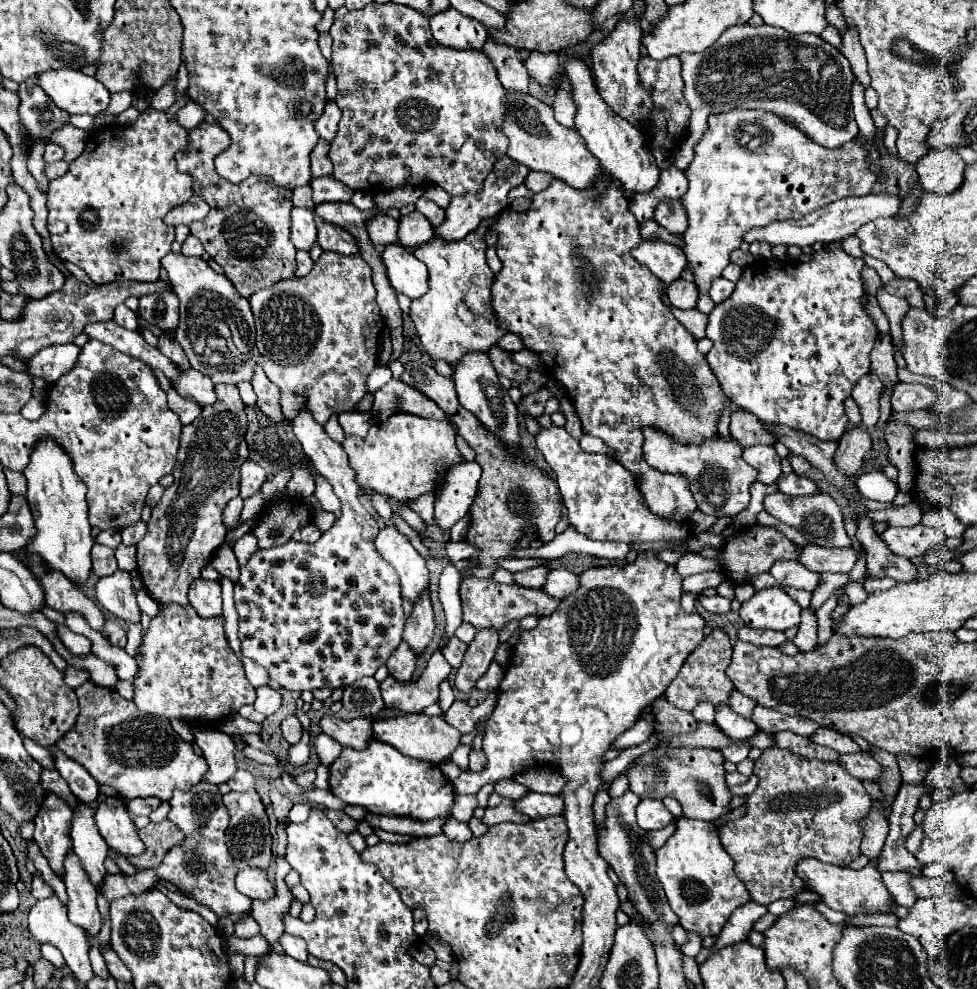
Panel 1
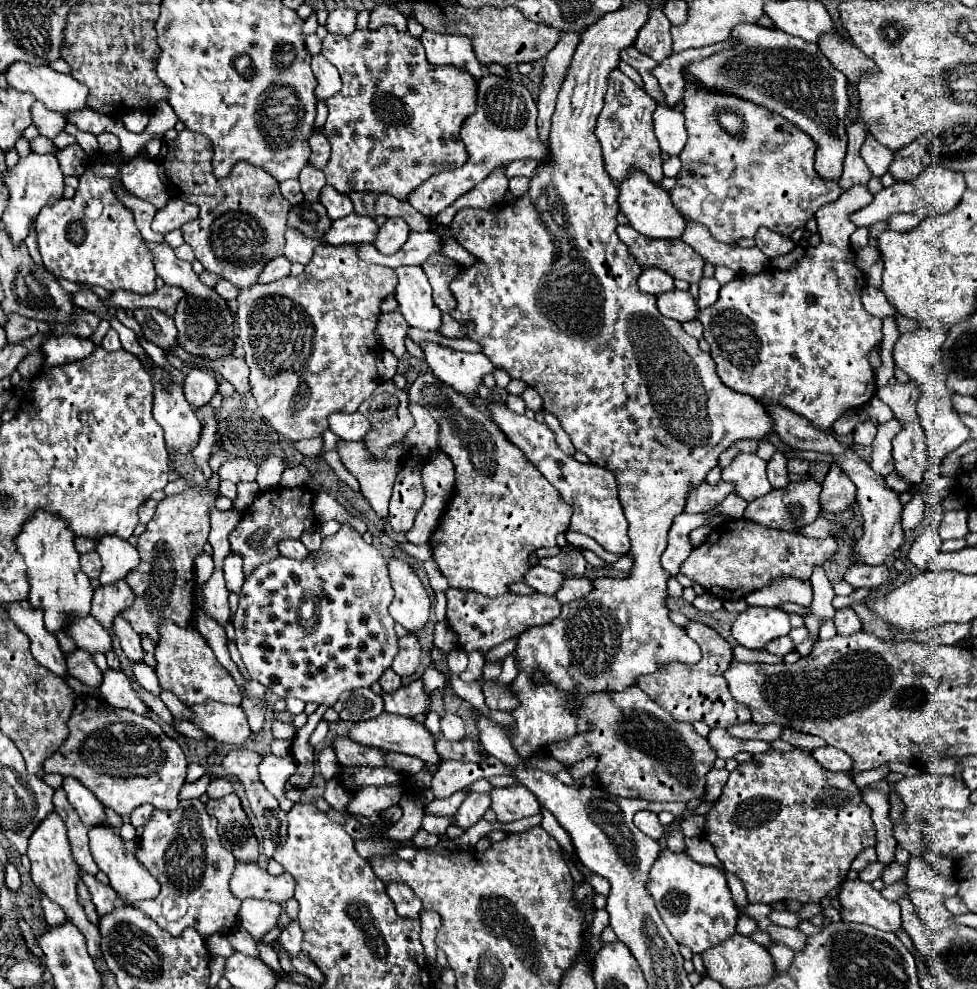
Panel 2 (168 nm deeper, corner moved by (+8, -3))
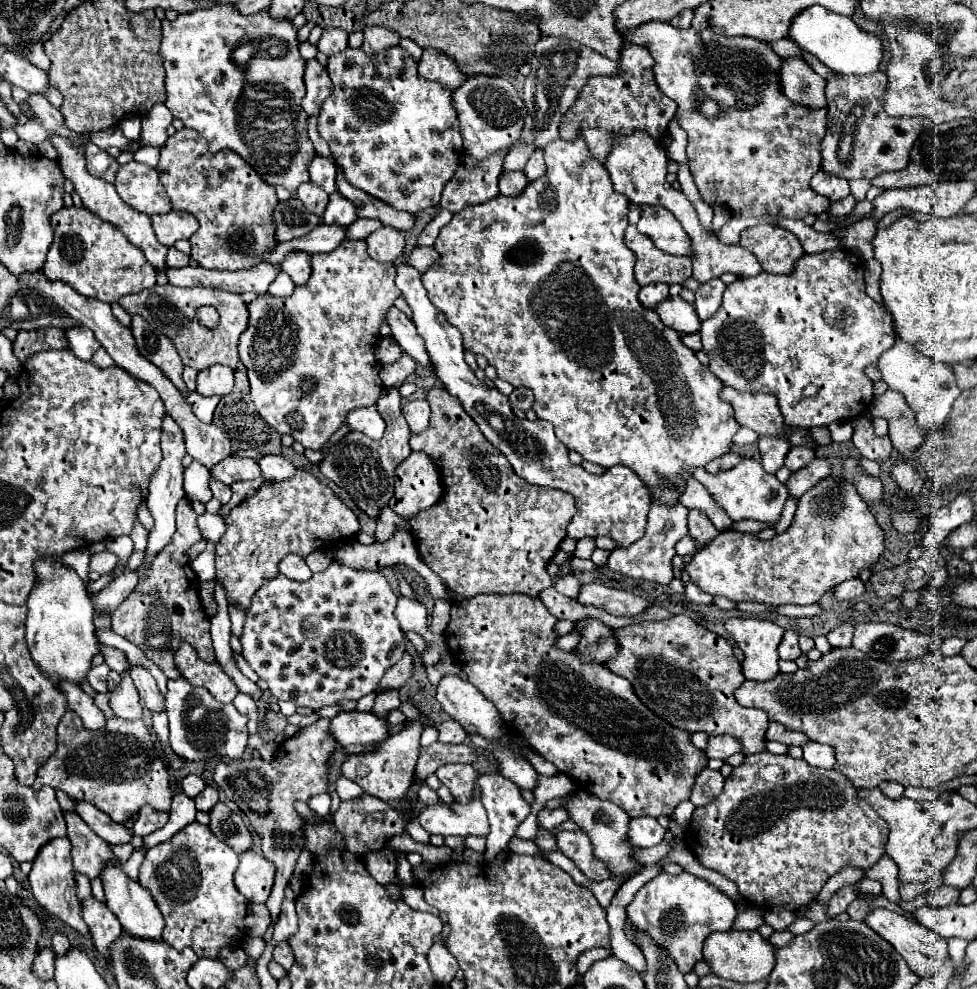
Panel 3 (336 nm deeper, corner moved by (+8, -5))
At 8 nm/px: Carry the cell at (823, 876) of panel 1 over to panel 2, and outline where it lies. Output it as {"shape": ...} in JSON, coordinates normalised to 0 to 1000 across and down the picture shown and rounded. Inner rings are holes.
{"shape":[[[882,890],[862,892],[862,902],[858,904],[862,912],[864,932],[882,932],[903,942],[919,944],[923,940],[921,916],[907,910],[899,900]]]}

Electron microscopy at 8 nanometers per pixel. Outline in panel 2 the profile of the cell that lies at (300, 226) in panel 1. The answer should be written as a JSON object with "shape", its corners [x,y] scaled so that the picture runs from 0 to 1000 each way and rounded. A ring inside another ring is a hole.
{"shape":[[[293,233],[291,237],[293,241],[293,251],[291,251],[291,259],[299,265],[299,267],[315,267],[321,251],[328,247],[328,243],[323,241],[313,241],[311,237],[307,237],[305,233]]]}

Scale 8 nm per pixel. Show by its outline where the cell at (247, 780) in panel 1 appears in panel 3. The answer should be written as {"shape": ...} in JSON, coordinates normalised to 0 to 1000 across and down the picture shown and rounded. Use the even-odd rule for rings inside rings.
{"shape":[[[211,795],[203,805],[201,805],[201,817],[203,819],[209,819],[209,821],[213,821],[221,811],[223,811],[223,799],[221,797],[217,797],[217,795]]]}

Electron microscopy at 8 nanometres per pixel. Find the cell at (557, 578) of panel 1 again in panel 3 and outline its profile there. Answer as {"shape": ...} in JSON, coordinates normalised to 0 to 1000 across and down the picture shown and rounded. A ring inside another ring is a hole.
{"shape":[[[596,590],[590,607],[594,611],[606,611],[610,615],[618,615],[628,623],[651,623],[665,613],[661,607],[655,607],[655,603],[647,599],[622,595],[618,590]]]}

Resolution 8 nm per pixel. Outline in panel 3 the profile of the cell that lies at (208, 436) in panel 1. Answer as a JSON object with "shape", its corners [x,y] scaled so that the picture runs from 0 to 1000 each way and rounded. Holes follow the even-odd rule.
{"shape":[[[186,504],[182,508],[180,538],[174,550],[168,552],[151,572],[141,574],[143,588],[139,590],[137,599],[127,607],[127,611],[123,611],[115,621],[115,637],[139,651],[149,661],[149,665],[164,673],[166,679],[176,688],[184,684],[178,675],[176,659],[180,657],[180,651],[184,651],[186,647],[194,649],[205,665],[221,667],[215,645],[213,621],[207,619],[209,613],[205,611],[203,595],[197,595],[203,584],[192,570],[192,556],[207,544],[201,532],[201,524],[203,520],[199,518],[197,508],[192,504]]]}

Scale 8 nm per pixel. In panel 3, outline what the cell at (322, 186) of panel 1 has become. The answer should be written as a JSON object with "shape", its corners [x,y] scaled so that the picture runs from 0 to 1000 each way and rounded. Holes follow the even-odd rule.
{"shape":[[[346,194],[338,196],[338,204],[332,212],[330,218],[332,226],[348,226],[348,229],[356,229],[364,222],[364,214],[358,202],[352,202],[352,198],[348,198]]]}

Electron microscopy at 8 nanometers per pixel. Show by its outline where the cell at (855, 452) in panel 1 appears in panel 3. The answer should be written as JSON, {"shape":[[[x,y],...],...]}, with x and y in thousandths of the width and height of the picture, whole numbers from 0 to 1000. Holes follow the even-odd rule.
{"shape":[[[845,483],[829,493],[819,506],[813,520],[811,532],[790,546],[778,546],[774,540],[753,538],[749,534],[739,536],[727,550],[712,556],[708,566],[702,570],[706,586],[729,603],[741,603],[749,609],[784,609],[784,611],[833,611],[841,601],[856,590],[878,582],[886,572],[893,572],[905,556],[905,540],[899,534],[888,510],[878,497],[862,483]]]}

